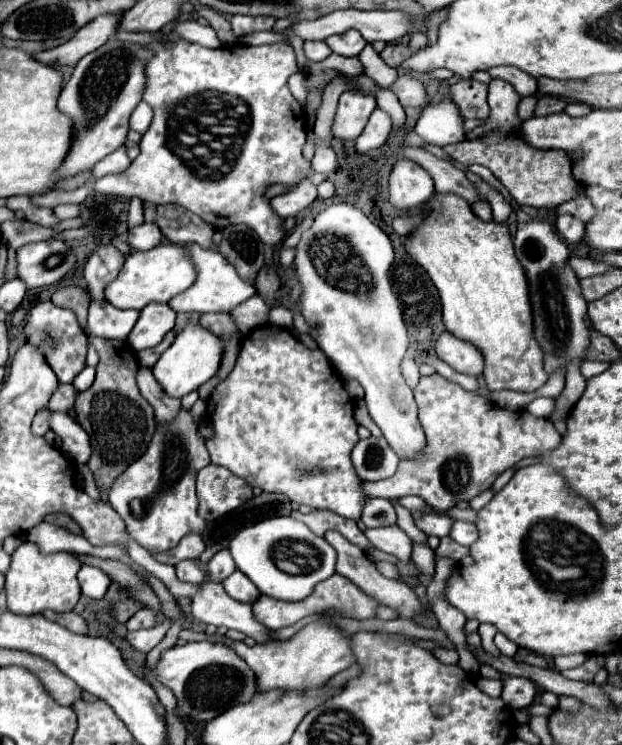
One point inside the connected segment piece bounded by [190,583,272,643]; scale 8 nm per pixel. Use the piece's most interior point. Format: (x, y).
(212, 605)

